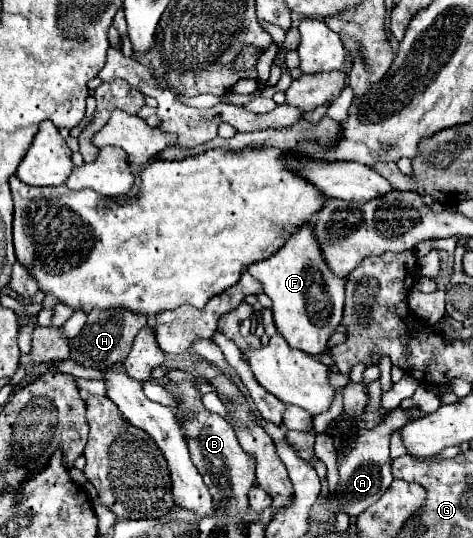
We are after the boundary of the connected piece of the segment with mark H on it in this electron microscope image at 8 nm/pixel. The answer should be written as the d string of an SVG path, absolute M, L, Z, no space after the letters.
M90 312L84 328L80 334L70 342L72 352L70 358L80 362L82 366L90 368L110 368L114 364L122 364L122 360L128 356L132 348L132 340L136 338L138 330L142 330L148 324L148 316L136 316L134 312Z

